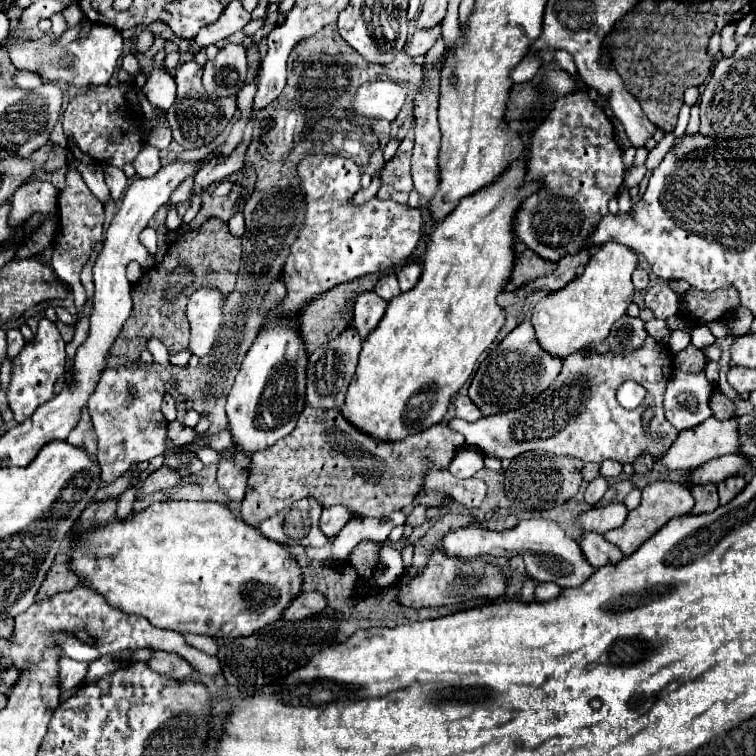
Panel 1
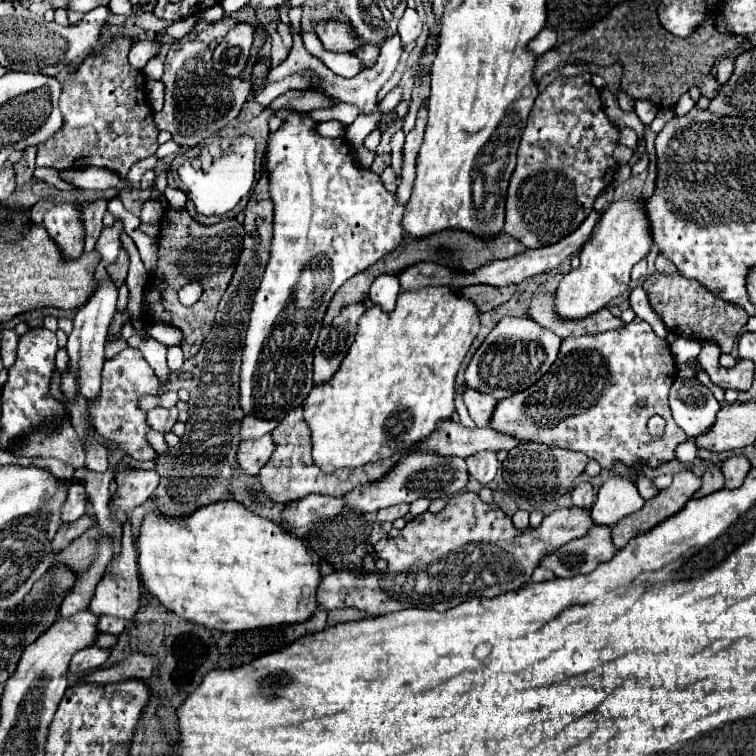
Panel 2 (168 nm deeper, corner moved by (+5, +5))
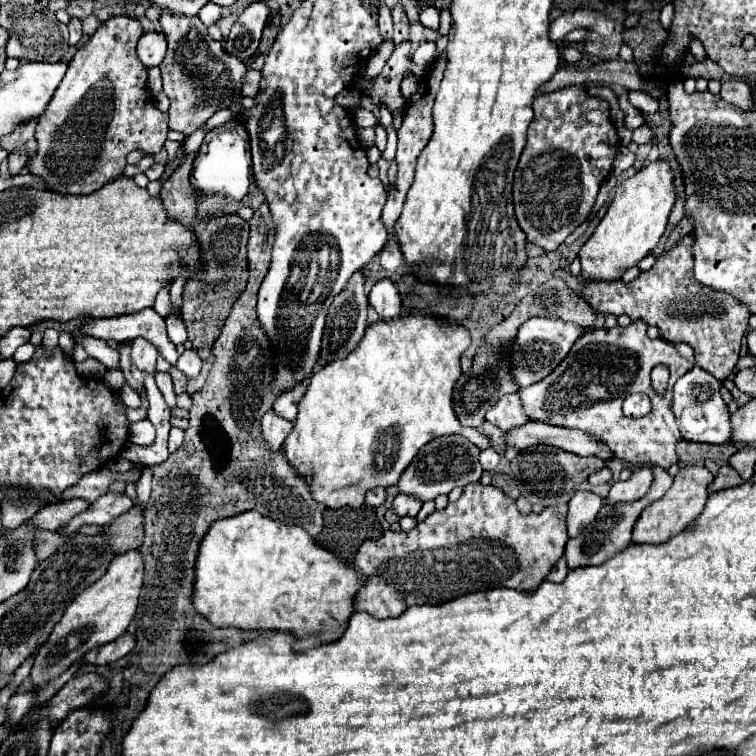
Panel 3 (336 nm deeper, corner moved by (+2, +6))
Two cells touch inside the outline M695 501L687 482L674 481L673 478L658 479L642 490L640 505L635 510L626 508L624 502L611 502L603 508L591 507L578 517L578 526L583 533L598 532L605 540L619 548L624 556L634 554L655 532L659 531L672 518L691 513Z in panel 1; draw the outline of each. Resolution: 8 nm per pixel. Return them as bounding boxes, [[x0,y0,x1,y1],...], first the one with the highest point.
[[604,478,695,556],[578,502,629,535]]

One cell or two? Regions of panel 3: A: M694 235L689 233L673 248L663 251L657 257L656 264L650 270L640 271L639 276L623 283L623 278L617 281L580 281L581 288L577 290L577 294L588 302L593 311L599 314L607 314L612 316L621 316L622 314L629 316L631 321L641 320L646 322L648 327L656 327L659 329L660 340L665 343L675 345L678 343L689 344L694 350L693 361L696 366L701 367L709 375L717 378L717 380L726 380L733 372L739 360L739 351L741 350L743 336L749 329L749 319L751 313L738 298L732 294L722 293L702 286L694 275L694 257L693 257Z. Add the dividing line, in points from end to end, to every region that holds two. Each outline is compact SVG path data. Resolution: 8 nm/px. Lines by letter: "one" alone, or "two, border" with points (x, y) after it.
A: one

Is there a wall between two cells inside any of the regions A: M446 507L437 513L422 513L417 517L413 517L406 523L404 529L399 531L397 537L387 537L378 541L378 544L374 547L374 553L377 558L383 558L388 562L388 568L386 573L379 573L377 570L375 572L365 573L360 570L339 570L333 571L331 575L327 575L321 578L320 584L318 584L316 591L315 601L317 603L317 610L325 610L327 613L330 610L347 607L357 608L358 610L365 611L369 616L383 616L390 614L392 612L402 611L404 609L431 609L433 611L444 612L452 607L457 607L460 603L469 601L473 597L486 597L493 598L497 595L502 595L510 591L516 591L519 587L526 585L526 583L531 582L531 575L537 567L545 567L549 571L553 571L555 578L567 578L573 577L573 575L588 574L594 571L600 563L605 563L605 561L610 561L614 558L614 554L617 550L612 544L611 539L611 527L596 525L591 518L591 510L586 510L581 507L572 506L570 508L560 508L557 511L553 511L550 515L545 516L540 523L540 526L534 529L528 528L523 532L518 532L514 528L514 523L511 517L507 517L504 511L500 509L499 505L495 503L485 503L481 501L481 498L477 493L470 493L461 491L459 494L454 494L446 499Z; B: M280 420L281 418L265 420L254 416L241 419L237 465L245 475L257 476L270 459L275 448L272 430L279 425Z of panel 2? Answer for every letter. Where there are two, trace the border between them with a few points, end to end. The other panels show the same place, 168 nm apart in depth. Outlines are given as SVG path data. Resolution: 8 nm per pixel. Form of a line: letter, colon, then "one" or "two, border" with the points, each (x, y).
A: two, border (594, 523), (585, 536), (573, 538), (554, 550), (547, 551), (539, 559), (537, 566)
B: two, border (270, 434), (268, 432), (259, 438), (241, 441)

